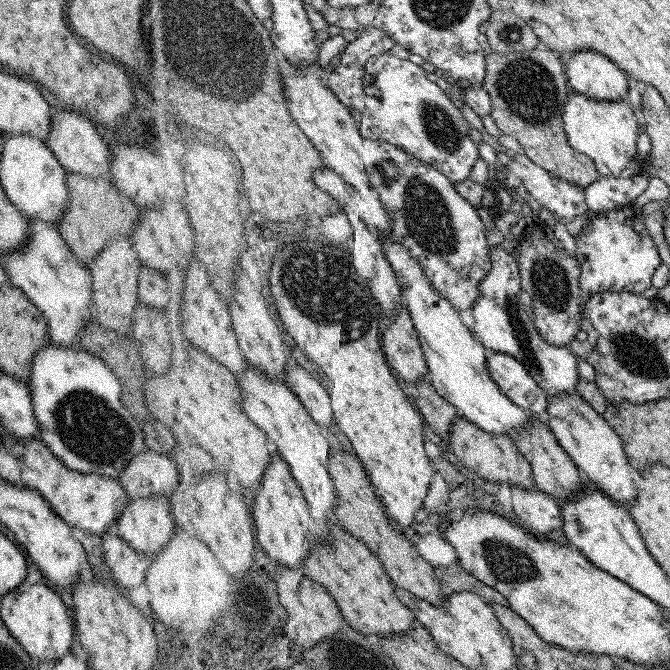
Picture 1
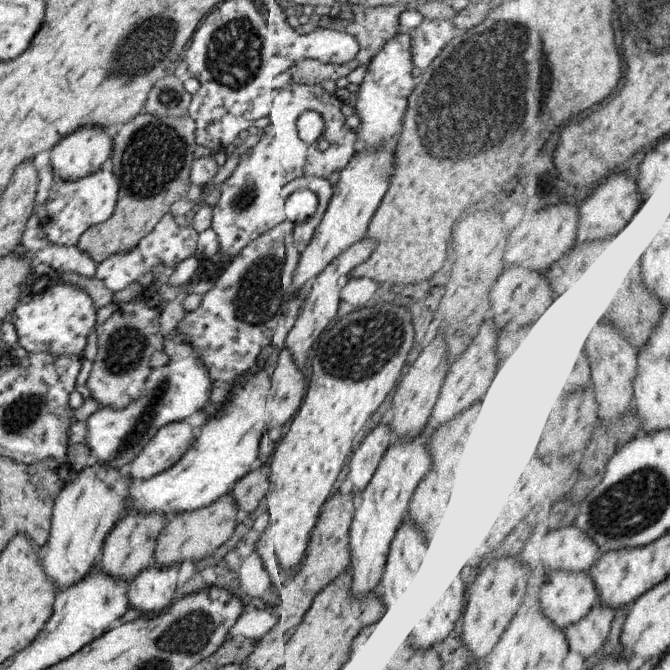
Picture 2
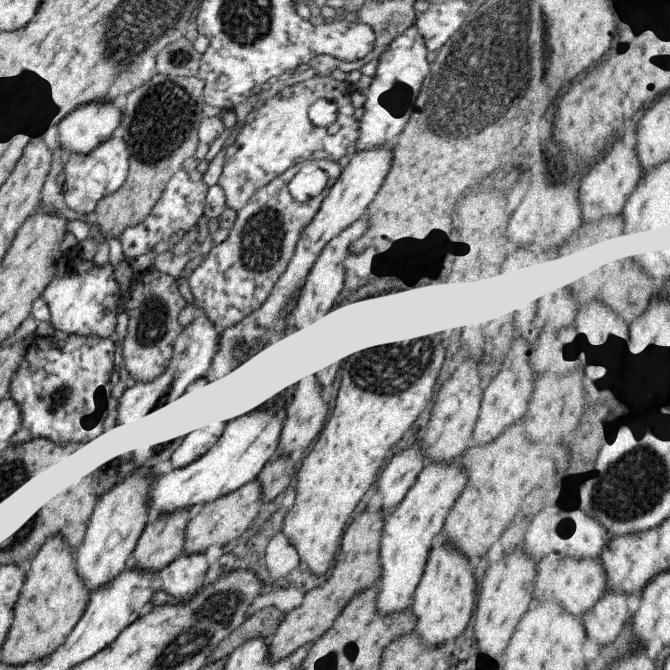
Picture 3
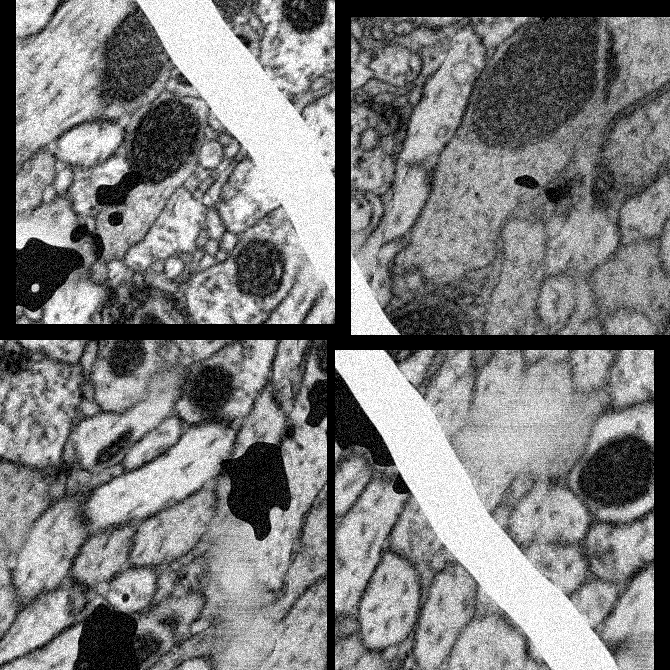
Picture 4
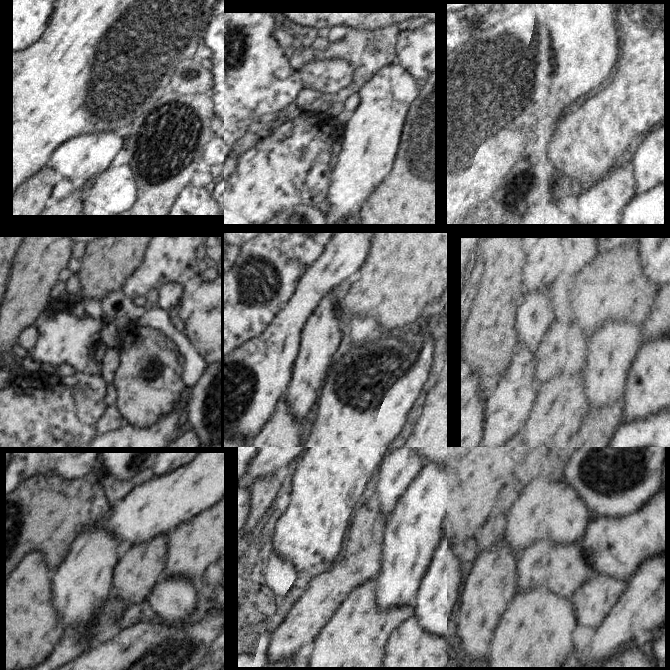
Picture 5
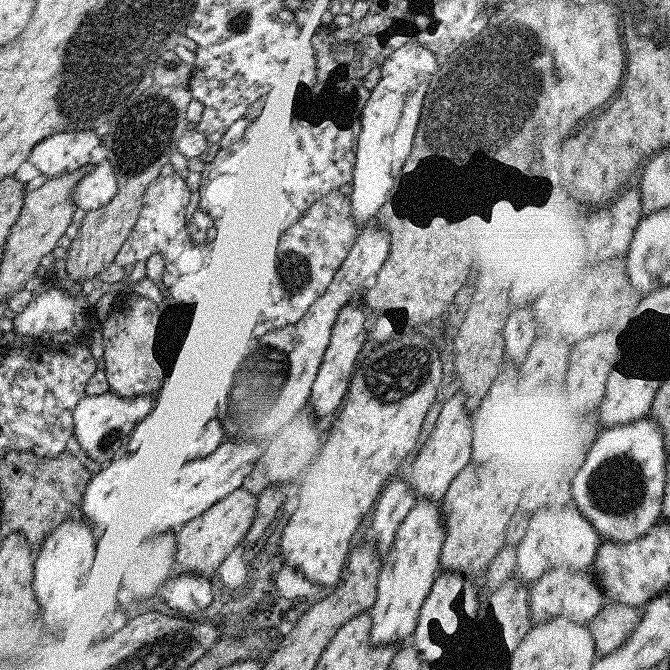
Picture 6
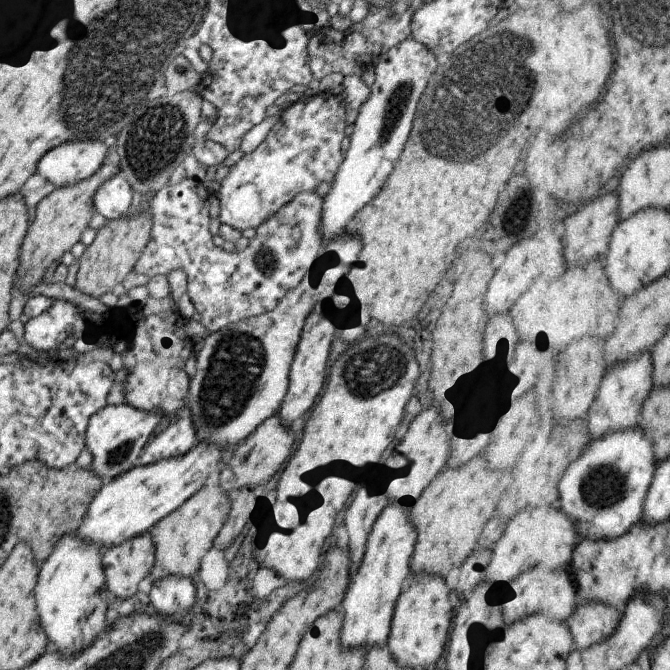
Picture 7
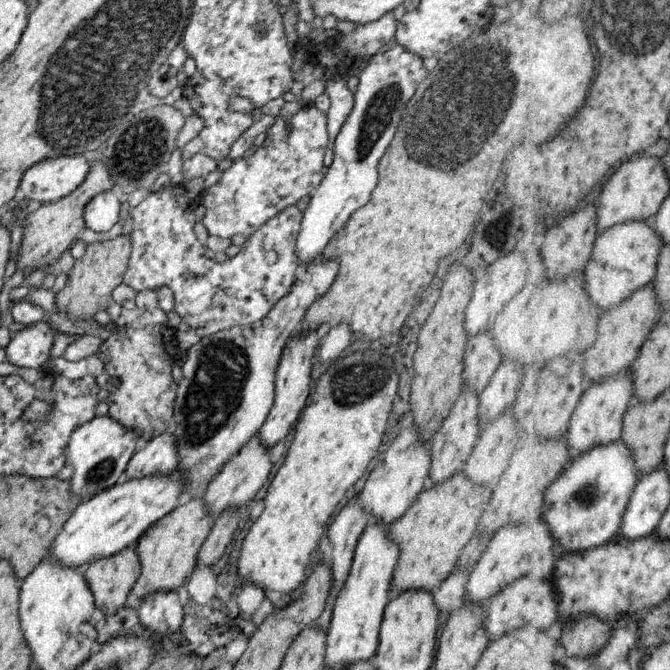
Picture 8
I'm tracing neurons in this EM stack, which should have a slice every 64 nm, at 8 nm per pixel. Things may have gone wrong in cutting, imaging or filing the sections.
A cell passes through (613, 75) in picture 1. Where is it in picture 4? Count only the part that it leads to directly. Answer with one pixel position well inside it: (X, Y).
(89, 145)

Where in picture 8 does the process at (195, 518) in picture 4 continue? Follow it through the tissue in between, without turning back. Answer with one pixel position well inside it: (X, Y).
(167, 553)

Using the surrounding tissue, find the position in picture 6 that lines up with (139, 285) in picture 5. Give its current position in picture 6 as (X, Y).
(129, 252)

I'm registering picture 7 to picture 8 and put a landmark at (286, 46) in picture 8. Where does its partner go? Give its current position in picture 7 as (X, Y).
(302, 38)

